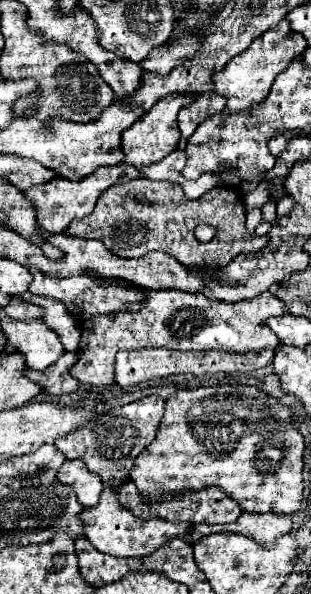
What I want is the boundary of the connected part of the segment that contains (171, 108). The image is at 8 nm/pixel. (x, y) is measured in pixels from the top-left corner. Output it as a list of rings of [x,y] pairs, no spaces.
[[[197,92],[189,94],[169,94],[167,98],[155,102],[155,106],[145,112],[131,128],[123,132],[123,154],[125,154],[125,164],[131,166],[151,166],[155,162],[161,162],[169,152],[177,148],[177,142],[181,138],[179,126],[177,126],[177,114],[181,108],[189,106]]]

